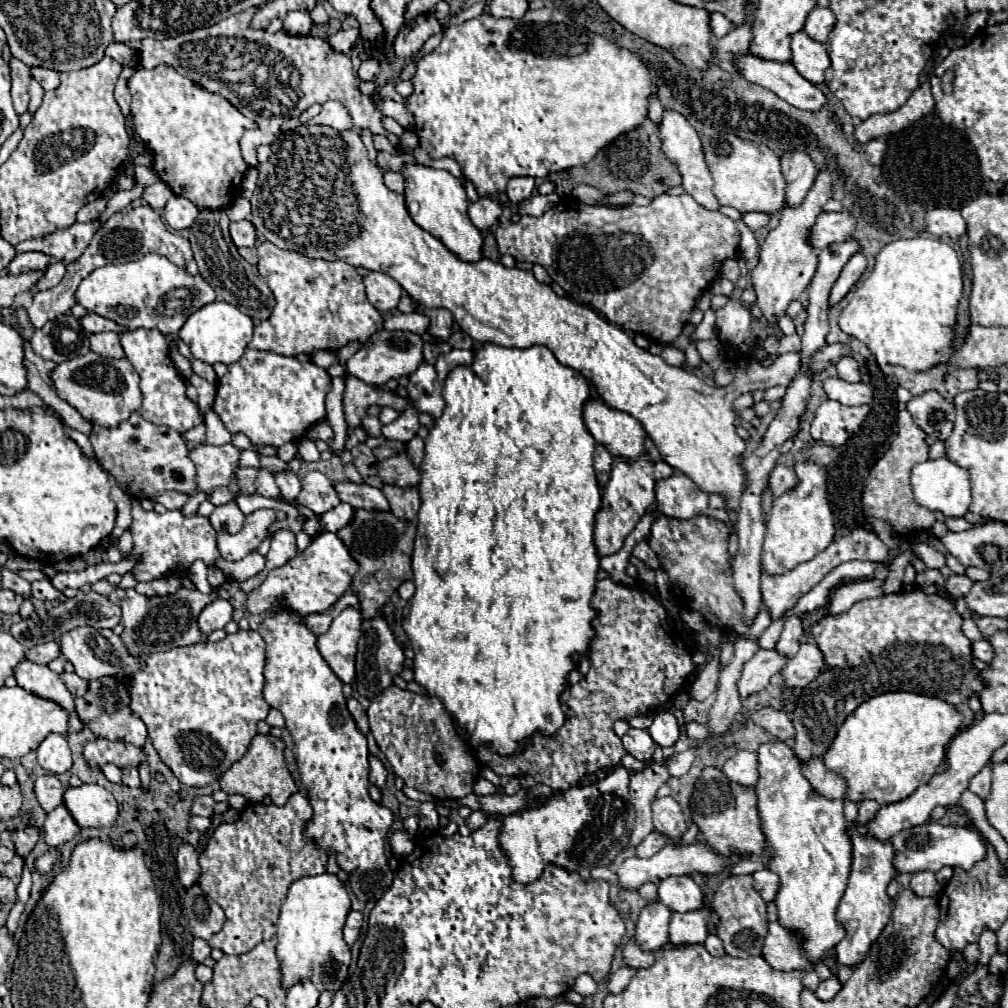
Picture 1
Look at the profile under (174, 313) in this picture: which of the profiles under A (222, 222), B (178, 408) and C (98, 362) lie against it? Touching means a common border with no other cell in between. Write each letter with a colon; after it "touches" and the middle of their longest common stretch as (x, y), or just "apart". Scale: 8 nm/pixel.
A: touches (210, 284)
B: touches (137, 328)
C: apart

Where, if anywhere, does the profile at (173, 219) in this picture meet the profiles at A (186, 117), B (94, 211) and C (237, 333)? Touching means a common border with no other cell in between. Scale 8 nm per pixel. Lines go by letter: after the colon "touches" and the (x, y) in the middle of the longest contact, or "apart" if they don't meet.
A: touches (188, 200)
B: apart
C: apart

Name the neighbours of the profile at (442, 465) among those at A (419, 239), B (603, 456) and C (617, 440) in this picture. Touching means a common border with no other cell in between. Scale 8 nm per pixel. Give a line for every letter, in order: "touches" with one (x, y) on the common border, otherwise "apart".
A: touches (546, 348)
B: touches (594, 459)
C: touches (585, 424)

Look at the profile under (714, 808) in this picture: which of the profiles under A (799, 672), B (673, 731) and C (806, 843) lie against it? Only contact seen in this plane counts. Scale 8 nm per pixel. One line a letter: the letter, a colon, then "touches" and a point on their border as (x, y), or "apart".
A: apart
B: apart
C: touches (760, 819)

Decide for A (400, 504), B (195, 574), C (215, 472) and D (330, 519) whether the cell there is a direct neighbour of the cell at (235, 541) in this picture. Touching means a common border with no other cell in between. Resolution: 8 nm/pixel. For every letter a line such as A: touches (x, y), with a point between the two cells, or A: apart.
A: apart
B: apart
C: apart
D: apart

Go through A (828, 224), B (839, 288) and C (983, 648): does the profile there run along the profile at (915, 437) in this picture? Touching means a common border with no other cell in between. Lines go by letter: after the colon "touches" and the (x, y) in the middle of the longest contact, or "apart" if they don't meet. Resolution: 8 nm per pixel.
A: apart
B: apart
C: apart

